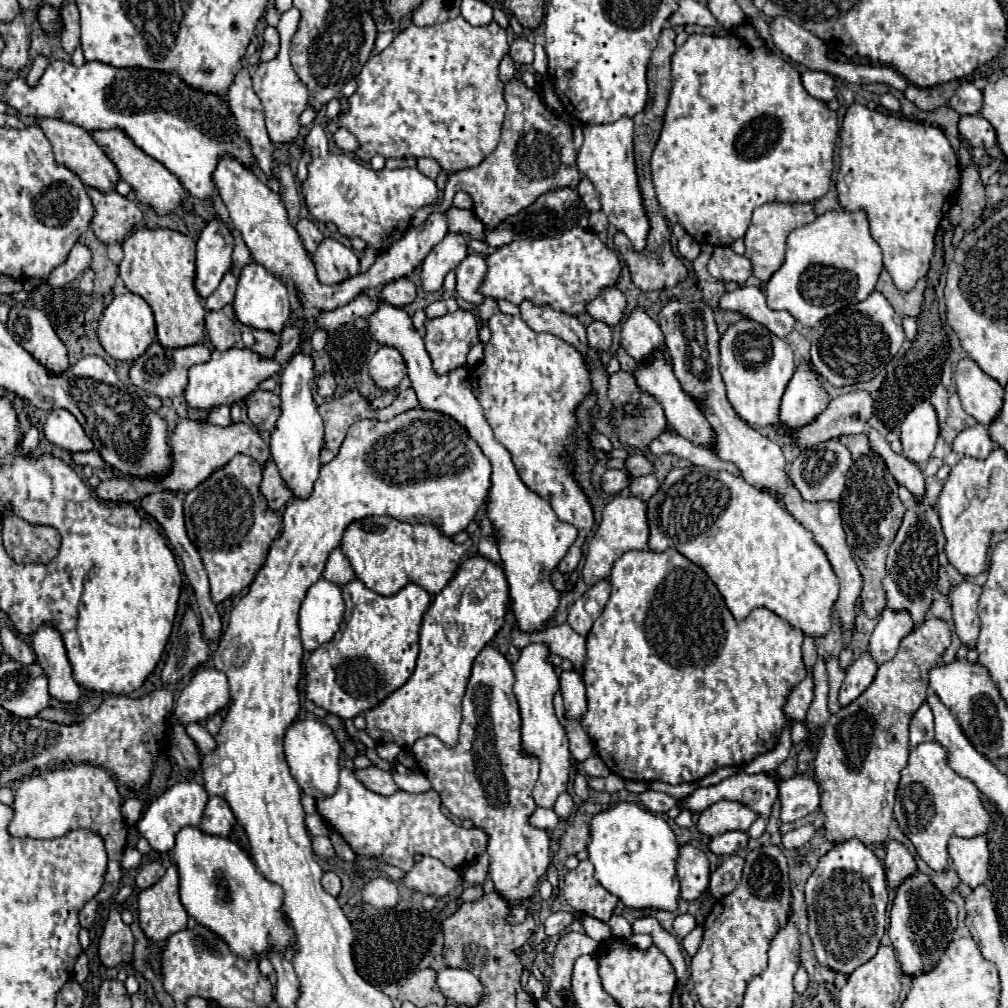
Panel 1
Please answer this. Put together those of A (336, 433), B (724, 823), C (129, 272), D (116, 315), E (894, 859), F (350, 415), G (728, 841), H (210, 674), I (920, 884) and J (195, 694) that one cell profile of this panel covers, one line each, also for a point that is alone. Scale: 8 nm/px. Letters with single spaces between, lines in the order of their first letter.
A F
B
C
D
E
G
H J
I

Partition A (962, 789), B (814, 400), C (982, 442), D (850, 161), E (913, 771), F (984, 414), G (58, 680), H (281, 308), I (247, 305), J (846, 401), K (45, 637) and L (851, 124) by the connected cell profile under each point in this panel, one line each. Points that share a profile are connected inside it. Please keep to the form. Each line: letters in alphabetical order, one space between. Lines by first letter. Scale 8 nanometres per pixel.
A E
B
C
D L
F
G K
H I
J

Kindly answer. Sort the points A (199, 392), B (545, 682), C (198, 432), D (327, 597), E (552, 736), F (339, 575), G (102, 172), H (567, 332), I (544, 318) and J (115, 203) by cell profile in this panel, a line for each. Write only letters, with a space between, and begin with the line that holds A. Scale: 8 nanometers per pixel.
A
B E
C
D
F
G
H I
J

